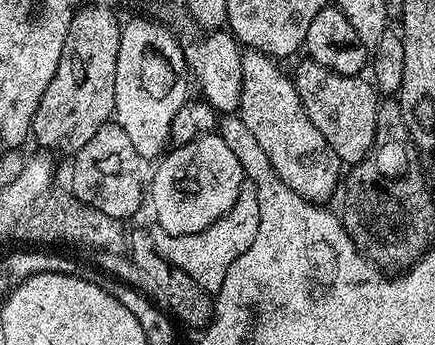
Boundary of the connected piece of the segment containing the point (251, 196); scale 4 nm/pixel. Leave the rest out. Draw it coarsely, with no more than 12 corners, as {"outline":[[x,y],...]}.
{"outline":[[256,185],[207,229],[172,235],[153,225],[157,252],[205,291],[261,228]]}

